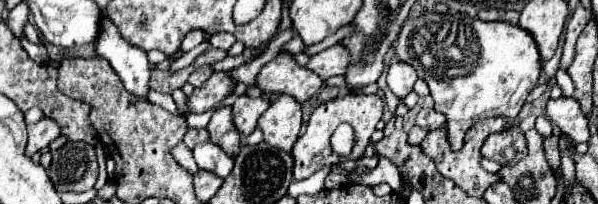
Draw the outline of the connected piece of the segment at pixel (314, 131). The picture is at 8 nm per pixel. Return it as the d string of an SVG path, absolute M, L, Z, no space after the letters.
M348 94L344 98L336 98L336 100L330 100L326 104L320 104L312 112L312 116L308 120L308 126L306 126L306 132L296 140L296 144L292 148L292 158L294 158L294 170L292 172L294 172L294 178L304 180L304 178L312 176L314 172L318 172L324 164L336 164L336 162L346 160L344 156L338 156L330 146L332 132L338 128L338 124L344 124L344 122L348 122L356 132L356 144L354 144L354 150L352 150L352 160L358 160L364 154L364 148L368 146L370 136L376 130L376 124L378 124L380 118L382 118L382 98L380 96Z

